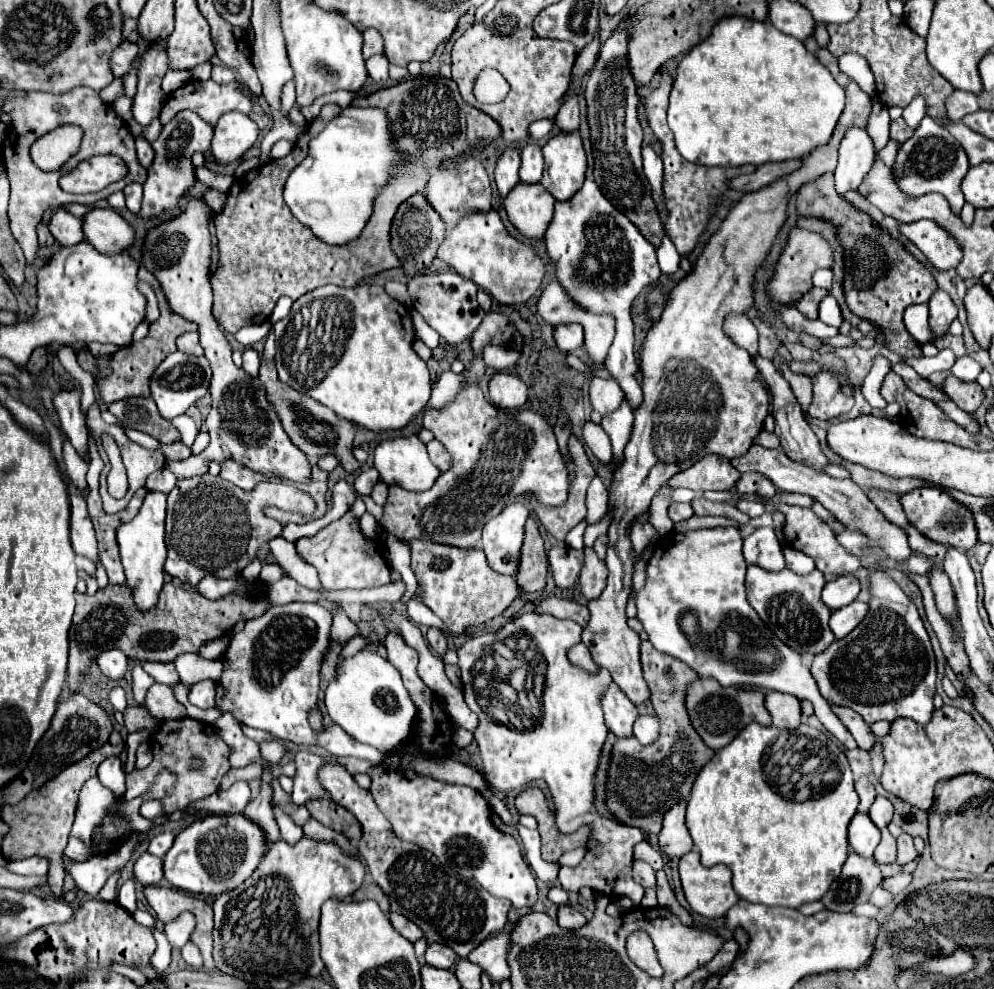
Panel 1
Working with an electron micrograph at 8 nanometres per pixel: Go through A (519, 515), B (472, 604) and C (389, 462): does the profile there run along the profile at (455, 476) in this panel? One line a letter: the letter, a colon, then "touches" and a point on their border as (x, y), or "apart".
A: touches (494, 517)
B: touches (441, 544)
C: touches (416, 492)

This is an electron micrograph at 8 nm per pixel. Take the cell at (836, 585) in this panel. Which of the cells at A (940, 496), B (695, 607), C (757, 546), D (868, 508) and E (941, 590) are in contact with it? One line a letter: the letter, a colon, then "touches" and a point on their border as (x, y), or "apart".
A: apart
B: apart
C: apart
D: apart
E: apart

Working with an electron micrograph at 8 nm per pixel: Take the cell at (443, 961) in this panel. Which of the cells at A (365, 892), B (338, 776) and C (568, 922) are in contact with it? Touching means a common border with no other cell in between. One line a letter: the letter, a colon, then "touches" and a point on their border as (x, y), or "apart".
A: apart
B: touches (445, 945)
C: apart

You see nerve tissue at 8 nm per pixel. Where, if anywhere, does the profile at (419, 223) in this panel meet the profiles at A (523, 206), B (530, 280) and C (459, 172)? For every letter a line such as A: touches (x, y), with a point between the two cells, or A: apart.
A: apart
B: touches (440, 243)
C: touches (435, 210)

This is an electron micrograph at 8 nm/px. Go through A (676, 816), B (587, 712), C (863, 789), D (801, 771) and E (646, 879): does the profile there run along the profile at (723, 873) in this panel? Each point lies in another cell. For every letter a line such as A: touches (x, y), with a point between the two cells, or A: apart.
A: touches (686, 853)
B: apart
C: apart
D: touches (719, 863)
E: apart

